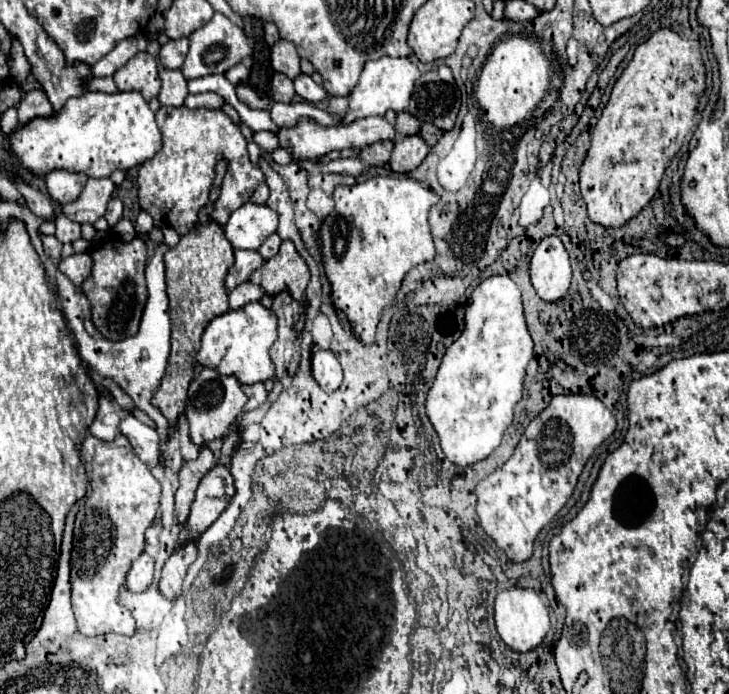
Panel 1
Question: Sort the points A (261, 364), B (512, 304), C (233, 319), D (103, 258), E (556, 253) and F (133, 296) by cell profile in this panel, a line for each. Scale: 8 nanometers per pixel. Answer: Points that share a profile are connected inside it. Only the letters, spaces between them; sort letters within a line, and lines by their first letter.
A C
B
D F
E

